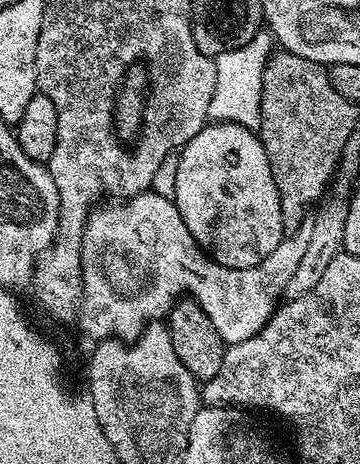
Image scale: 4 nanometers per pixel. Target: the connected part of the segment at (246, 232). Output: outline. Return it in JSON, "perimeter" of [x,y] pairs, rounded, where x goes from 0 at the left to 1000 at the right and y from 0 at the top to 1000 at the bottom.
{"perimeter":[[[586,263],[536,295],[497,328],[492,358],[492,409],[481,425],[525,504],[556,534],[614,573],[639,578],[700,578],[739,552],[758,547],[789,513],[781,435],[747,341],[731,310],[700,278],[639,263]]]}

